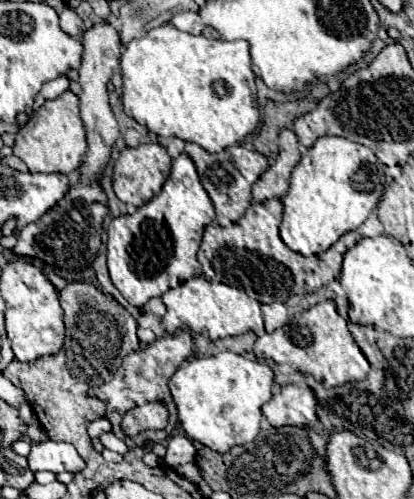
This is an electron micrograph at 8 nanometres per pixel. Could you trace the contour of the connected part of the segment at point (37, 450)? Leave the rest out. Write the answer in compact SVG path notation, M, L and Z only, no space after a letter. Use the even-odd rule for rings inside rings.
M37 443L31 445L31 453L27 455L29 469L35 471L51 471L51 473L79 473L85 469L85 461L77 453L77 449L69 443Z

